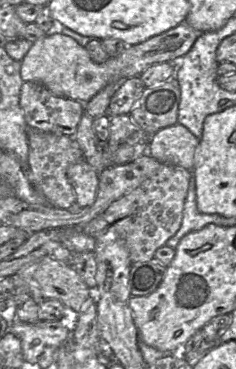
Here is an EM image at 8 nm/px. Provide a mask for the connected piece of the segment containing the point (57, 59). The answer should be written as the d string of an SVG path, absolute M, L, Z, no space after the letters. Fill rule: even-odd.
M183 22L142 43L127 46L122 53L109 57L103 63L95 63L86 48L73 38L59 33L47 33L32 43L21 61L20 75L24 82L40 83L57 96L85 104L112 82L123 82L125 79L140 76L145 69L154 64L171 63L176 58L183 58L201 34Z

